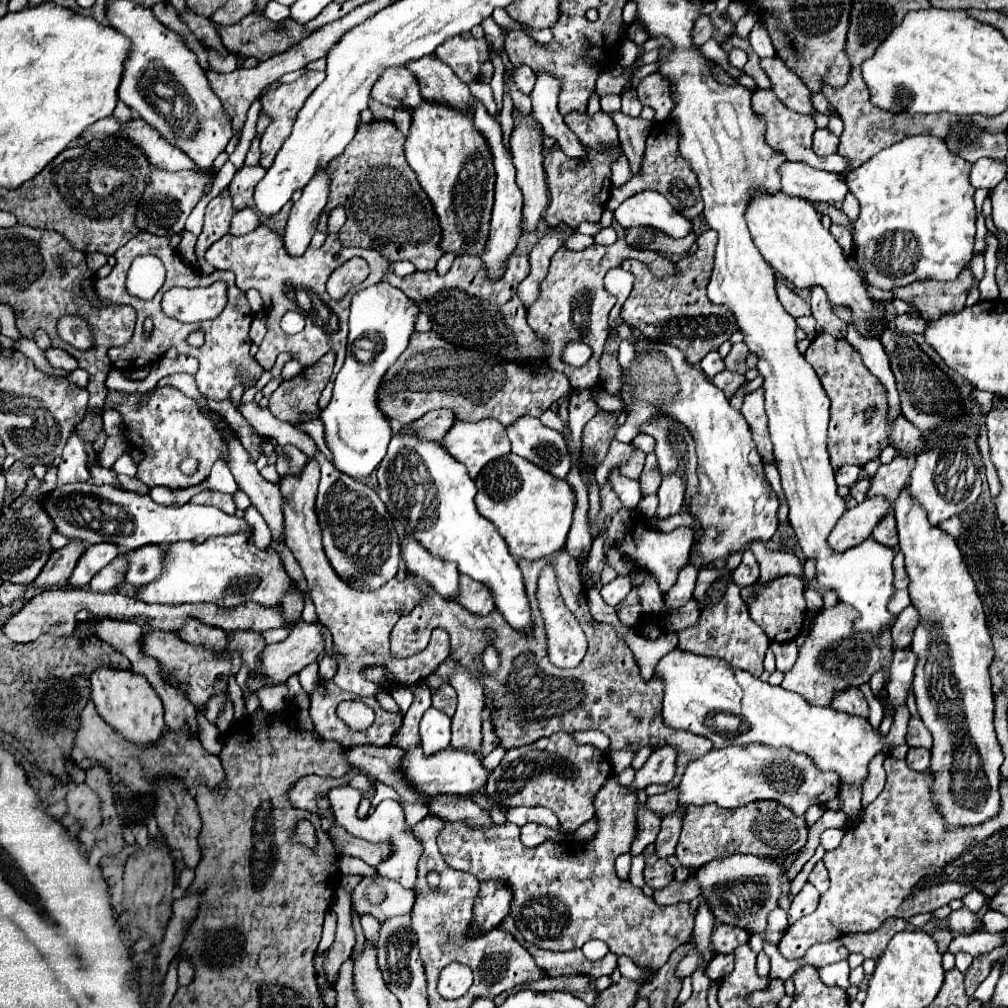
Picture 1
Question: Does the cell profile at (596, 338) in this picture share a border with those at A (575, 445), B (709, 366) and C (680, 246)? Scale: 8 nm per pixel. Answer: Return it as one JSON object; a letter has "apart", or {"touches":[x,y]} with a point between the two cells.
{"A":{"touches":[581,390]},"B":"apart","C":{"touches":[644,249]}}

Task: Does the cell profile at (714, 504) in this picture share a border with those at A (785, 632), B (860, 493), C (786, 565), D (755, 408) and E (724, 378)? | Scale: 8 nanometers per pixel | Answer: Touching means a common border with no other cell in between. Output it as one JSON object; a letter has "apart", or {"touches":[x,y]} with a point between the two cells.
{"A":"apart","B":"apart","C":{"touches":[758,541]},"D":{"touches":[751,434]},"E":{"touches":[719,388]}}

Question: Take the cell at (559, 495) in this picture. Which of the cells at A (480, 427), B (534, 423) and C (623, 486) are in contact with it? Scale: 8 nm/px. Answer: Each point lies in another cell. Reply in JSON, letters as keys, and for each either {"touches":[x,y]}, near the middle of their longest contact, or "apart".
{"A":{"touches":[489,463]},"B":{"touches":[537,465]},"C":"apart"}

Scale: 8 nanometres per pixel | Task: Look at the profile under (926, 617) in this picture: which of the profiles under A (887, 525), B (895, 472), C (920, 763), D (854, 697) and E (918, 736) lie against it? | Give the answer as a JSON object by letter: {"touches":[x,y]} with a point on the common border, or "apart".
{"A":{"touches":[896,526]},"B":{"touches":[900,494]},"C":{"touches":[930,759]},"D":"apart","E":{"touches":[927,730]}}

